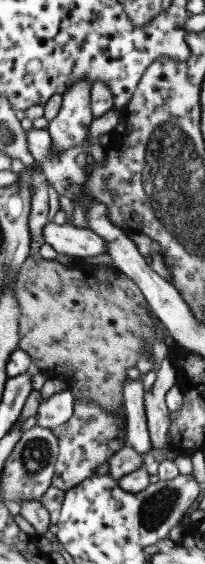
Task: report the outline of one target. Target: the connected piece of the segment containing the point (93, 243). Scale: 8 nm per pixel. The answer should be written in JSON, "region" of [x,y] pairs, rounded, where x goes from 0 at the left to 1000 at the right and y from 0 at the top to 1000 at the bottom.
{"region":[[[239,394],[210,399],[205,411],[220,431],[239,431],[278,449],[415,457],[493,452],[522,445],[522,426],[444,410],[444,404]]]}

